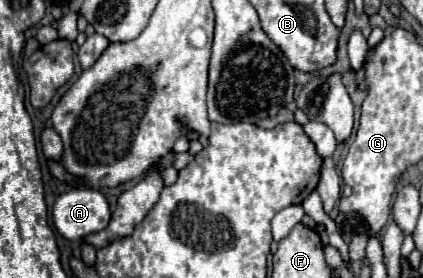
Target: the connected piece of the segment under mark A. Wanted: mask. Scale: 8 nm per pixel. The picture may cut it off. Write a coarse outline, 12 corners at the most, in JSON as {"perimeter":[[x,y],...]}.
{"perimeter":[[76,187],[54,201],[62,237],[84,239],[108,225],[100,191]]}

